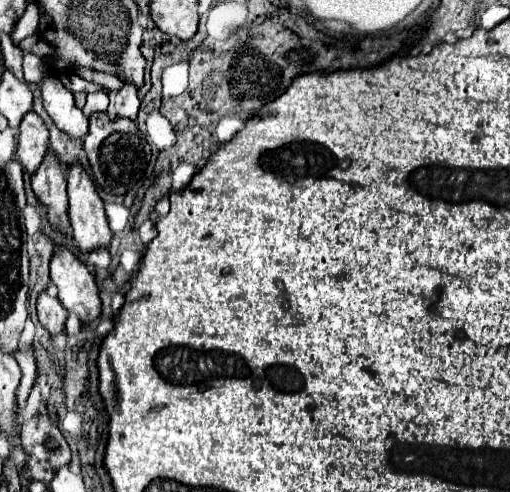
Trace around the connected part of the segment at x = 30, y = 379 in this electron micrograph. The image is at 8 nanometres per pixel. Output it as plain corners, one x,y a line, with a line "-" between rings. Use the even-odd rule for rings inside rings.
28,348
24,354
18,352
16,358
18,358
18,364
22,368
22,380
20,380
20,388
18,388
18,420
20,420
26,398
34,386
34,380
36,380
36,362
32,356
32,348

